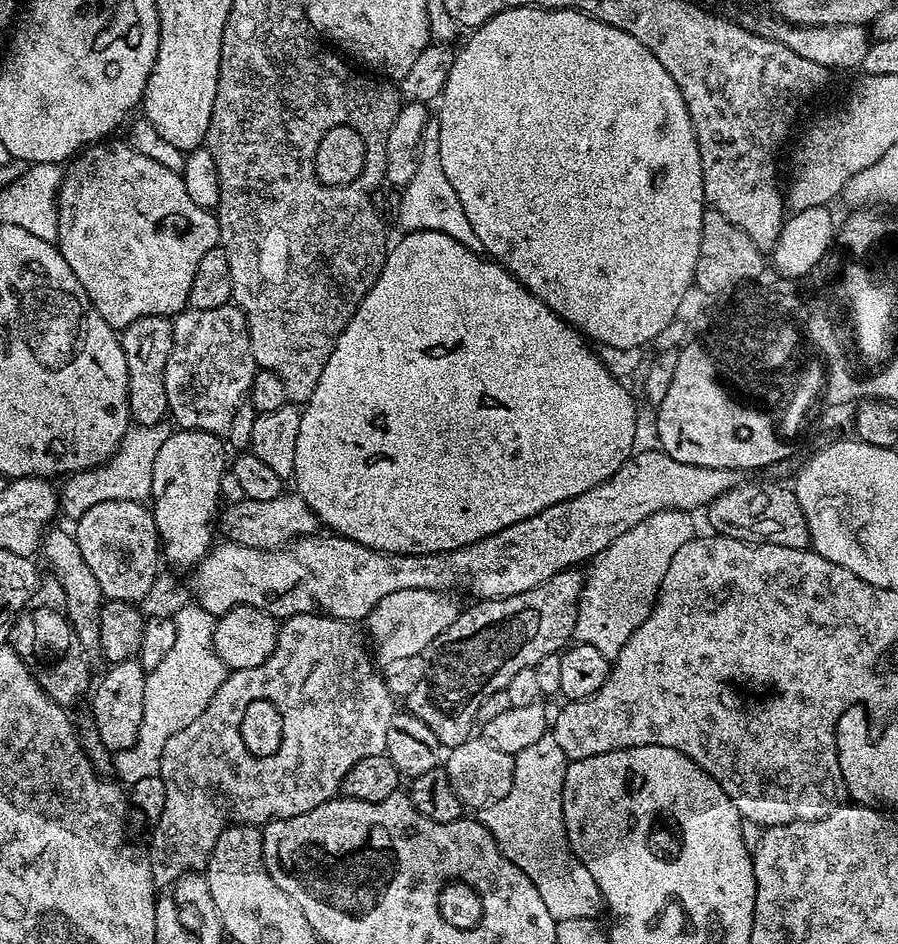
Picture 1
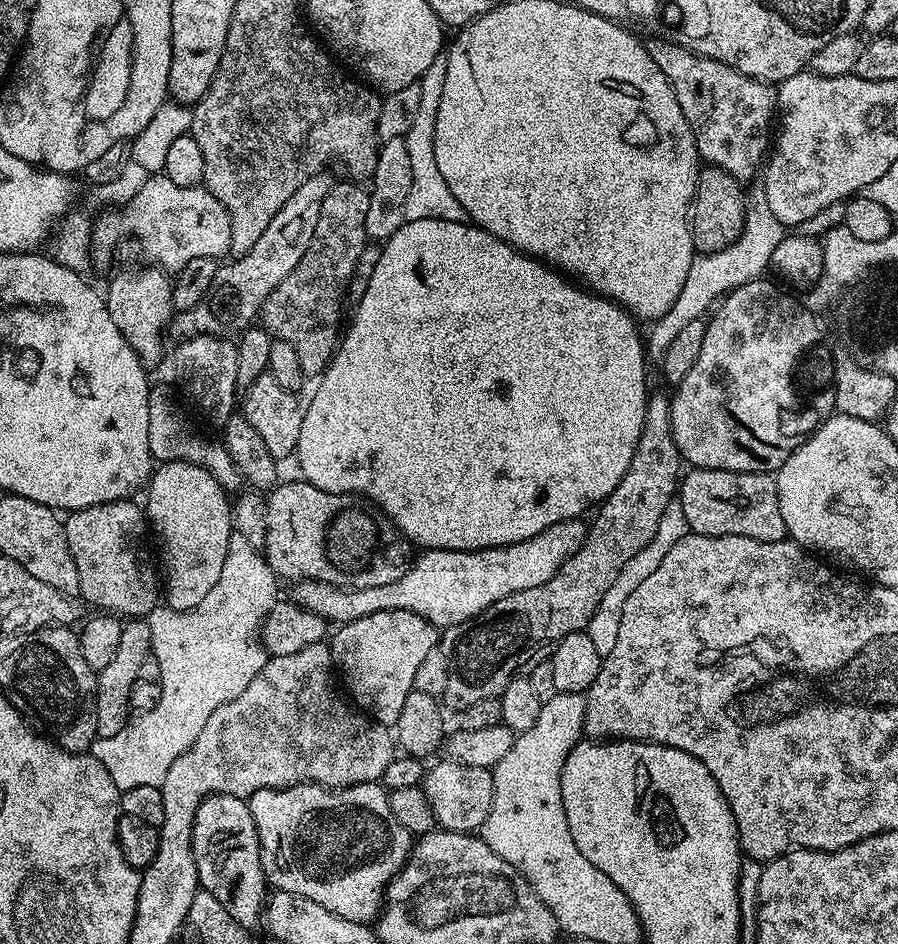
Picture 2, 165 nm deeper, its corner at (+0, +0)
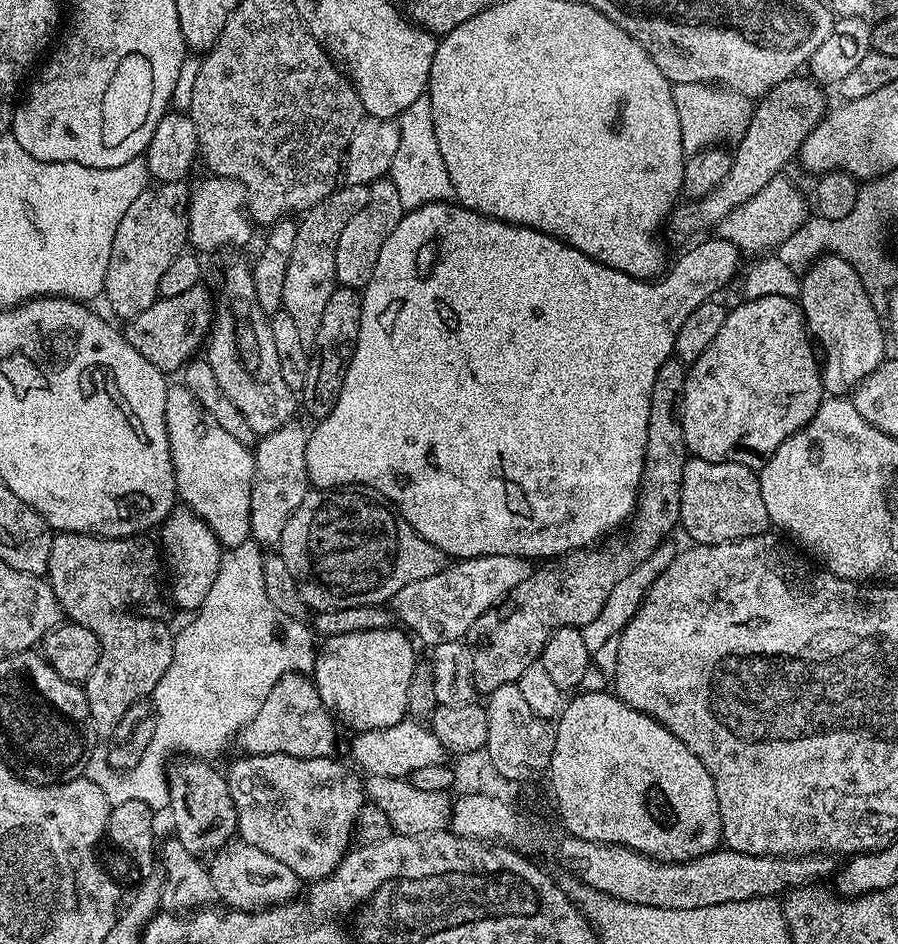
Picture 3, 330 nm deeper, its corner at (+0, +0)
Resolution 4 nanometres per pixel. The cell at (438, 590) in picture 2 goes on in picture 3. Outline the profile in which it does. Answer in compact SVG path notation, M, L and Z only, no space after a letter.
M469 555L449 563L438 574L430 574L430 578L410 582L410 586L398 590L398 594L390 601L390 608L395 619L401 620L399 623L421 645L463 641L472 623L486 614L486 610L508 597L518 582L526 582L533 570L533 565L522 556Z

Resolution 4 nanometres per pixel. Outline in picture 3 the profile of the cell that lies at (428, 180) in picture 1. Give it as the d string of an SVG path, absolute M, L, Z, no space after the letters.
M427 94L419 98L398 117L398 154L390 166L388 176L398 190L398 198L405 210L421 208L427 204L447 204L454 197L454 182L446 174L446 162L438 150L438 138L434 138L434 110L430 110Z

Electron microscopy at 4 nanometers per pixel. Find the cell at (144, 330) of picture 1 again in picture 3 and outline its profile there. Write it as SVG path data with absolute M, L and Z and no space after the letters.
M184 182L157 183L145 188L138 198L134 198L122 222L118 222L118 234L114 234L102 296L121 316L121 321L133 320L158 299L162 274L169 268L170 262L174 262L177 254L185 251L188 244L186 205L190 195L189 185L186 185Z

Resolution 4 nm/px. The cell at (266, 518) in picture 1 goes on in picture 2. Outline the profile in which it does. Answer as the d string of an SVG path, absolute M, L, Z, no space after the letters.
M303 478L295 479L288 481L285 479L283 482L277 483L276 487L271 489L266 496L266 542L262 549L262 555L267 560L268 565L272 567L277 577L284 579L285 576L288 582L317 580L318 582L333 584L336 588L369 588L370 586L384 586L386 582L396 582L402 574L406 574L406 570L412 566L414 559L413 545L405 536L400 534L399 530L392 525L392 520L388 515L376 507L373 501L365 500L364 497L357 496L351 492L327 492L326 490L318 490L318 486L309 484Z

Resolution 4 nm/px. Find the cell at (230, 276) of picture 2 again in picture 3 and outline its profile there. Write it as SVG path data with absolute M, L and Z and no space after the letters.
M192 292L182 294L178 298L158 298L142 314L127 321L126 335L130 346L165 374L179 373L196 352L205 347L210 335L209 313L192 312Z

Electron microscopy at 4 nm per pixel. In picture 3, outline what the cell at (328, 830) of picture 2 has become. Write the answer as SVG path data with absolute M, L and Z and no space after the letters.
M240 754L237 757L237 760L226 768L226 775L230 786L230 798L234 798L236 807L236 826L239 839L250 846L258 846L258 850L262 850L262 854L271 854L274 858L278 858L278 862L286 862L286 866L290 866L290 870L294 870L294 874L301 882L315 882L327 878L348 855L350 845L354 840L354 821L358 818L358 810L366 802L366 784L361 773L355 767L347 768L340 758L330 756L294 758L290 754L258 754L257 756Z

